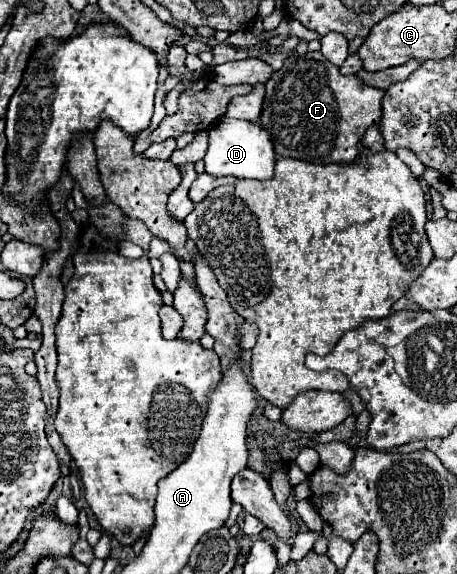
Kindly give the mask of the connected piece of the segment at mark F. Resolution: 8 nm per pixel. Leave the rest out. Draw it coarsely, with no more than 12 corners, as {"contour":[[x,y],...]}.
{"contour":[[321,53],[265,83],[277,157],[351,163],[383,91]]}

